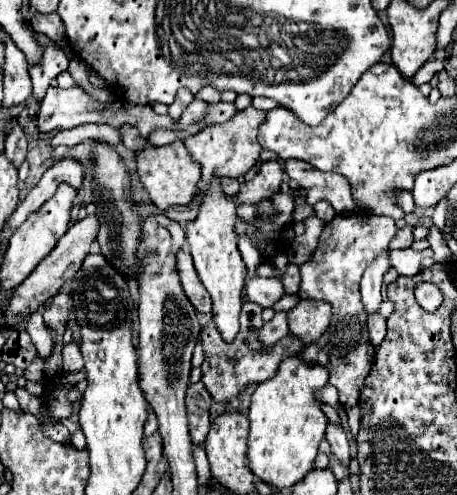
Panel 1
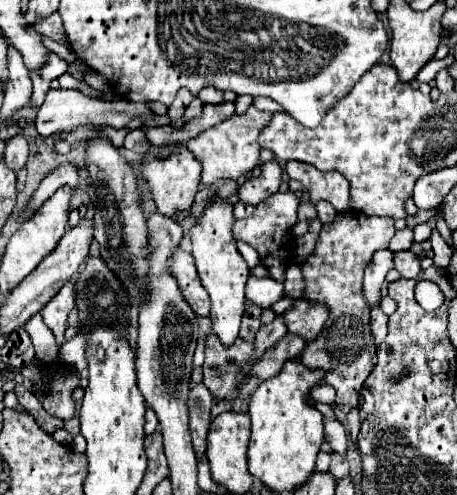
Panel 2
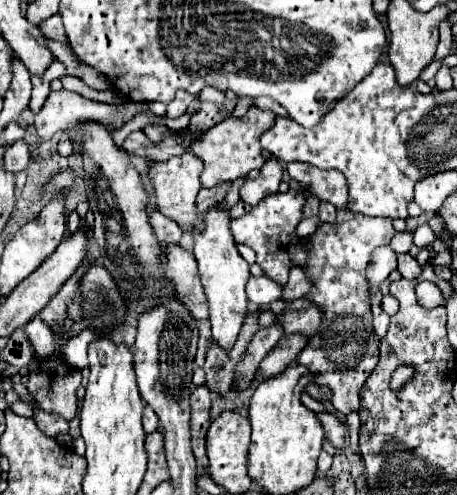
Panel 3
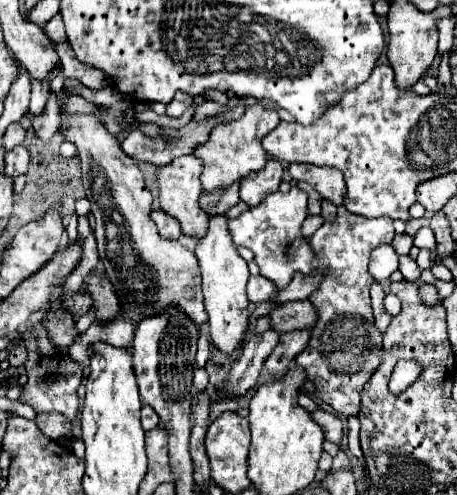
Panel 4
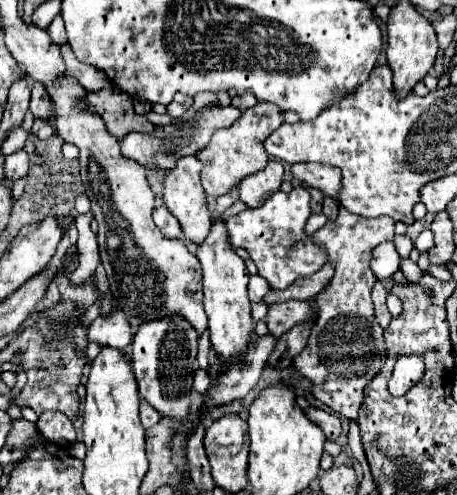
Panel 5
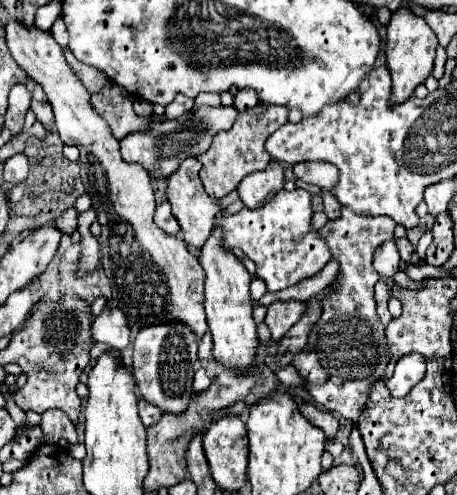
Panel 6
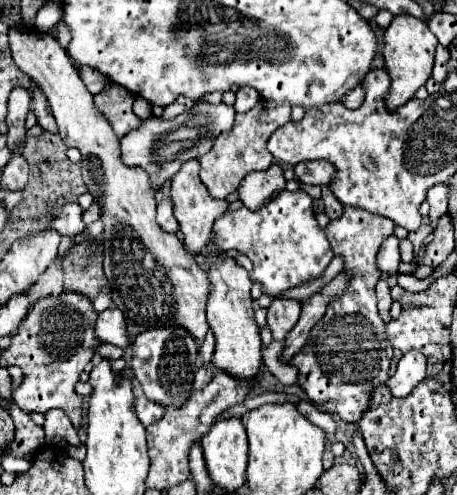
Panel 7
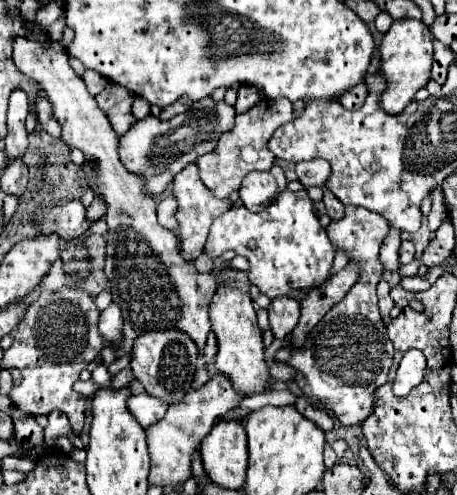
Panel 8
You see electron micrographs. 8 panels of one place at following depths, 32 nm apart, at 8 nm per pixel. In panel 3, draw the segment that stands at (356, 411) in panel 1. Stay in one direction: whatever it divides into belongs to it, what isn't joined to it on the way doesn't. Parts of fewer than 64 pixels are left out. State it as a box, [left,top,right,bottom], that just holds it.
[346,412,360,454]

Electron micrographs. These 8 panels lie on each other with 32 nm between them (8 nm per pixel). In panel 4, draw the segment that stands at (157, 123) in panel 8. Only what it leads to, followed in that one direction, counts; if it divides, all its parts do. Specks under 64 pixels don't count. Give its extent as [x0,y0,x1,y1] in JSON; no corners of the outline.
[122,104,246,166]

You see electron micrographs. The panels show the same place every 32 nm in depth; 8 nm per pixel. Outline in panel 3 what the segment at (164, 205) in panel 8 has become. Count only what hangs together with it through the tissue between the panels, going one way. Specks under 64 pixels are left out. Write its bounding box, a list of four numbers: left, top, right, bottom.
[150,212,182,244]

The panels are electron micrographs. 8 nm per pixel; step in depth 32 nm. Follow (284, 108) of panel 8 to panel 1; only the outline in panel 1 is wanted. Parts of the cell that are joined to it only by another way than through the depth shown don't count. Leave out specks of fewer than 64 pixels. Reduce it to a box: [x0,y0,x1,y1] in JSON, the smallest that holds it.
[184,106,266,182]

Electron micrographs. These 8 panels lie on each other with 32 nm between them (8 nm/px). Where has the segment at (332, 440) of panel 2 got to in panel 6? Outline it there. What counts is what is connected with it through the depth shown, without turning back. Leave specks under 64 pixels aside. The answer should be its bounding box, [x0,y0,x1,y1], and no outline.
[300,404,340,440]

